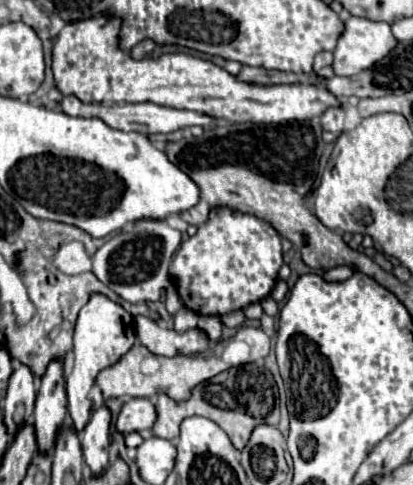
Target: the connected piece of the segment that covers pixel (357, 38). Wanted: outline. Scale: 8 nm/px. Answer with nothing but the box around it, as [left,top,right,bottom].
[334,18,396,76]

